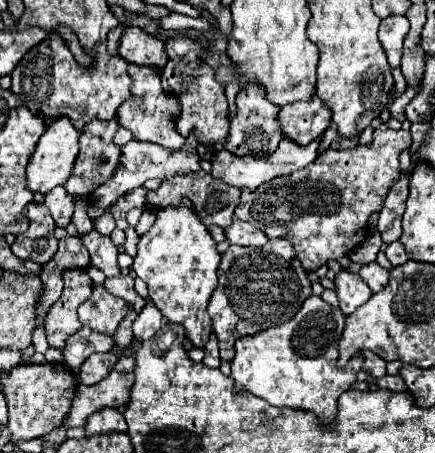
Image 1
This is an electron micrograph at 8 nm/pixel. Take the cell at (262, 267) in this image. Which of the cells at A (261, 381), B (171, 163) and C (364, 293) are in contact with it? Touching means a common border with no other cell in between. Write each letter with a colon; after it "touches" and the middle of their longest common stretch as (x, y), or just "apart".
A: touches (267, 329)
B: apart
C: apart

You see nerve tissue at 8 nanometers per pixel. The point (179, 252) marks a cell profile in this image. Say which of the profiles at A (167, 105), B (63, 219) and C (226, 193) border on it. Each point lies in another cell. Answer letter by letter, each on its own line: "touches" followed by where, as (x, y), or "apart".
A: apart
B: apart
C: touches (190, 210)

